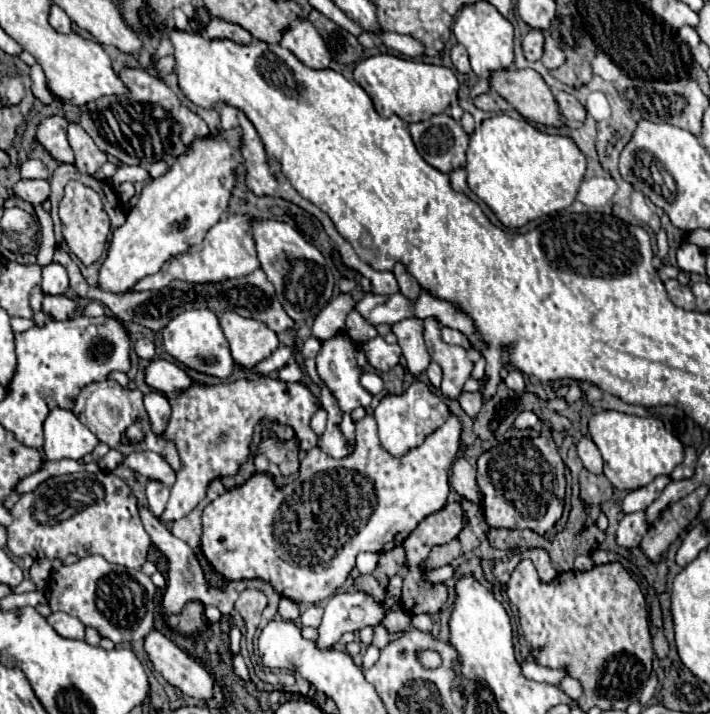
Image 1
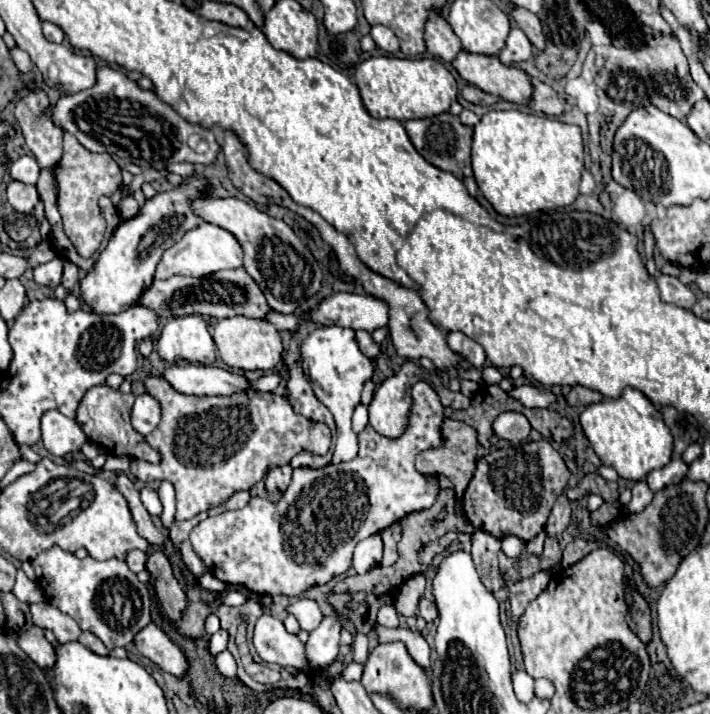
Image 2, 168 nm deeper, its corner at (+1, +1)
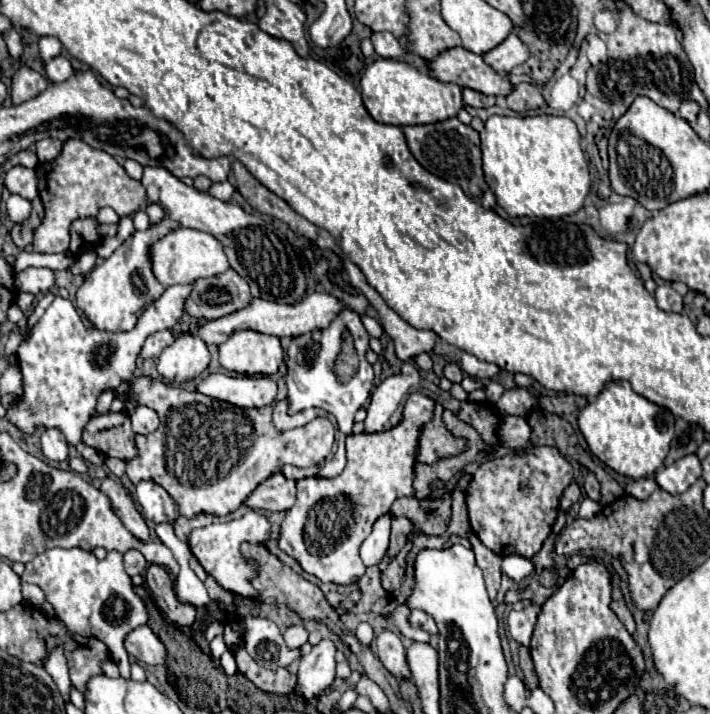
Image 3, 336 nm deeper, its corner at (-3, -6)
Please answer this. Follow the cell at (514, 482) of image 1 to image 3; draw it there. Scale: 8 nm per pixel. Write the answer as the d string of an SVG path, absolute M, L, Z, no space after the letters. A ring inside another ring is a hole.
M528 446L525 452L514 452L480 464L466 488L474 534L498 556L518 554L532 558L556 522L560 494L573 480L571 464L551 446Z

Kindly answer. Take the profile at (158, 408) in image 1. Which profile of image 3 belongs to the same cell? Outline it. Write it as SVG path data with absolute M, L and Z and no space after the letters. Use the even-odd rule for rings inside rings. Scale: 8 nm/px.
M138 406L136 412L130 416L130 420L132 420L132 430L136 434L152 434L160 424L156 412L148 406Z

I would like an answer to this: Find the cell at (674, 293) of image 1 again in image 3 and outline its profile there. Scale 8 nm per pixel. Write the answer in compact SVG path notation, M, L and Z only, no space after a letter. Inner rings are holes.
M662 284L656 288L656 302L660 310L666 312L682 312L684 304L682 304L682 296L670 286L670 284Z

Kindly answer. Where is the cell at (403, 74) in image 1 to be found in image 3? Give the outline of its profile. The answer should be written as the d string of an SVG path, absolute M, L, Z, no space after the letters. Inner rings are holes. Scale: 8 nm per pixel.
M376 60L364 70L362 98L366 110L376 122L394 126L442 122L454 118L458 110L464 107L462 88L458 84L438 82L428 72L420 72L398 60Z

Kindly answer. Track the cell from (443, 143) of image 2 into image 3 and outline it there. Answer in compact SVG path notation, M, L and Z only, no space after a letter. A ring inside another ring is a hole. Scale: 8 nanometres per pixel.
M448 118L448 120L436 122L436 124L404 126L402 132L406 136L406 144L408 144L412 156L428 172L432 172L434 176L438 176L442 180L458 184L472 198L478 198L478 196L482 196L484 190L488 190L484 172L482 172L480 138L472 126L462 124L458 118Z

